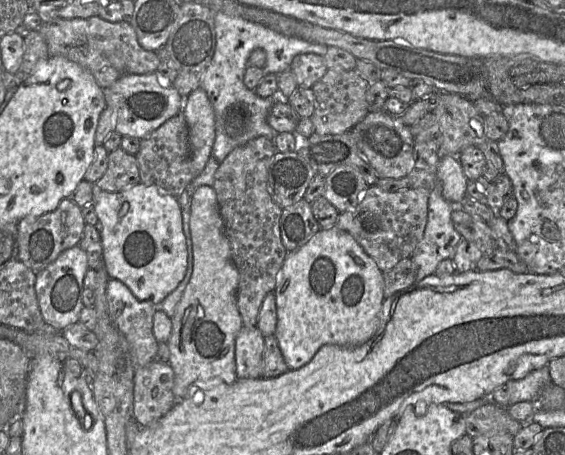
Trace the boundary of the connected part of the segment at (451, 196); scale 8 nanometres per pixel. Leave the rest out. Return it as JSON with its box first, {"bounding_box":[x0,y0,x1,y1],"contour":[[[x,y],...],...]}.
{"bounding_box":[436,156,468,203],"contour":[[[458,156],[441,158],[437,165],[436,178],[441,185],[444,199],[449,203],[460,202],[466,196],[468,179],[464,175]]]}

